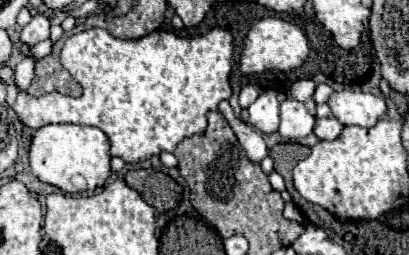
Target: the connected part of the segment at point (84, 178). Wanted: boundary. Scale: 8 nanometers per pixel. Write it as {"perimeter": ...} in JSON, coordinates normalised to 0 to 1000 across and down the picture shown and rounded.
{"perimeter":[[[115,486],[95,502],[71,573],[76,667],[115,722],[130,722],[159,753],[198,761],[257,729],[271,698],[271,557],[262,525],[232,494],[198,486]]]}

